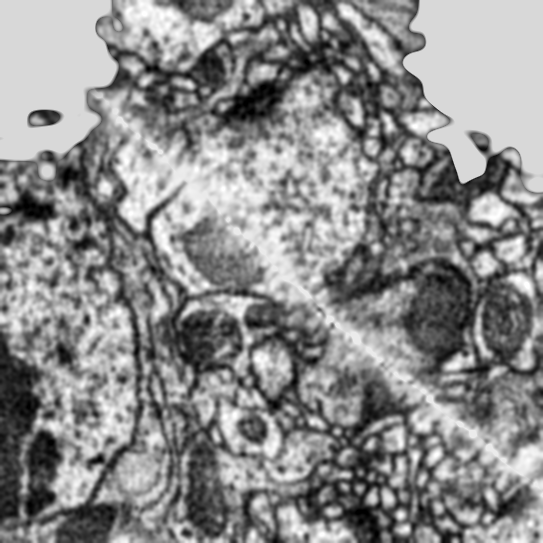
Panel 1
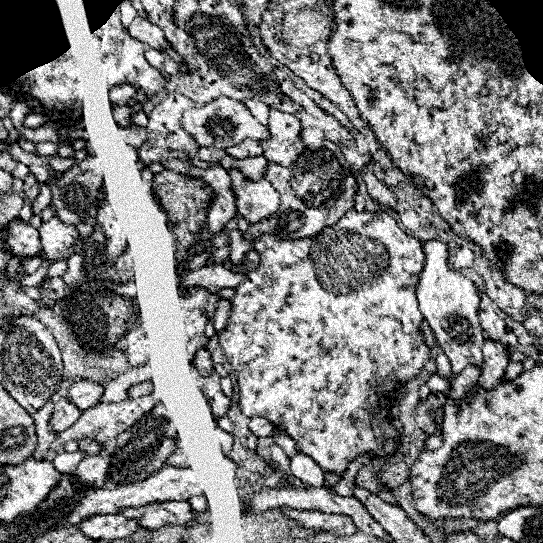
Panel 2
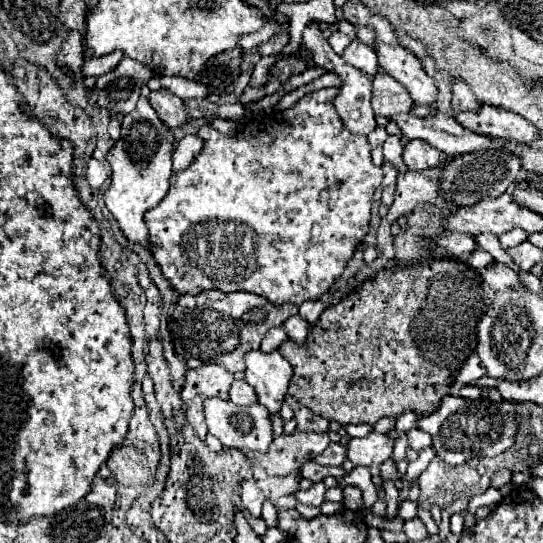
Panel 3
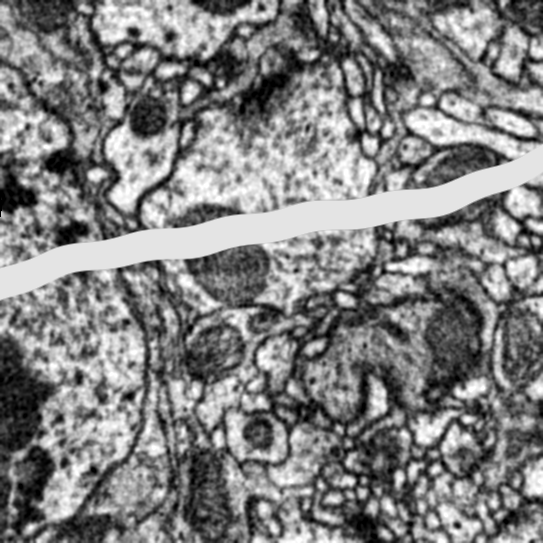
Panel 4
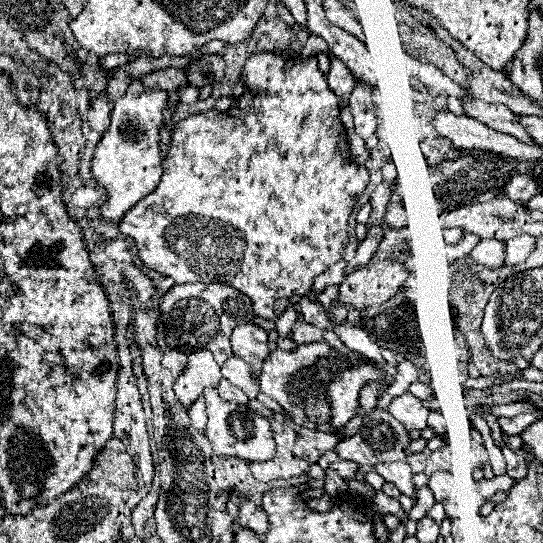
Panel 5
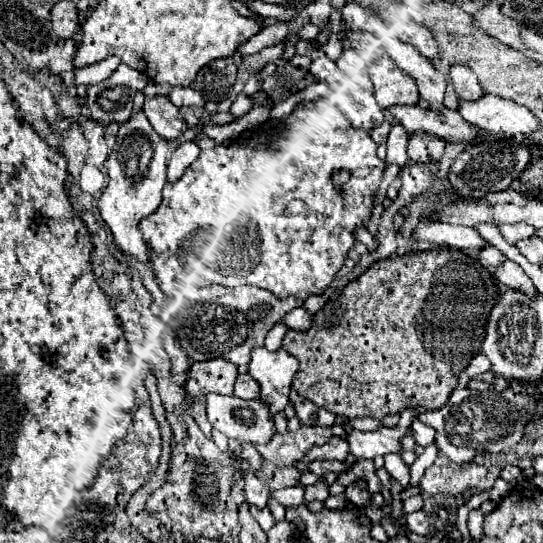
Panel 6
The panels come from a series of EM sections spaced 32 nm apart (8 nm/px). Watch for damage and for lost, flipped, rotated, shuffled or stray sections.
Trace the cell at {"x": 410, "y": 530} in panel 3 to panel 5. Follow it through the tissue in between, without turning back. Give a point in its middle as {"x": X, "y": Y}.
{"x": 428, "y": 531}

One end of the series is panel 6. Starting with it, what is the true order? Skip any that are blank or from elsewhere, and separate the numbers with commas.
6, 3, 1, 4, 2, 5

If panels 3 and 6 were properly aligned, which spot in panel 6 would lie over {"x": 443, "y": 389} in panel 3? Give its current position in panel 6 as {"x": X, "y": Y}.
{"x": 448, "y": 382}

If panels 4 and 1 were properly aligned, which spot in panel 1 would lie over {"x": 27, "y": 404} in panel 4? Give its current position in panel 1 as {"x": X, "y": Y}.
{"x": 22, "y": 386}

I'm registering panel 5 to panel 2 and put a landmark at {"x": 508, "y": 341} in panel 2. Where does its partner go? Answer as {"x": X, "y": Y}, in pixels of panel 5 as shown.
{"x": 94, "y": 89}

